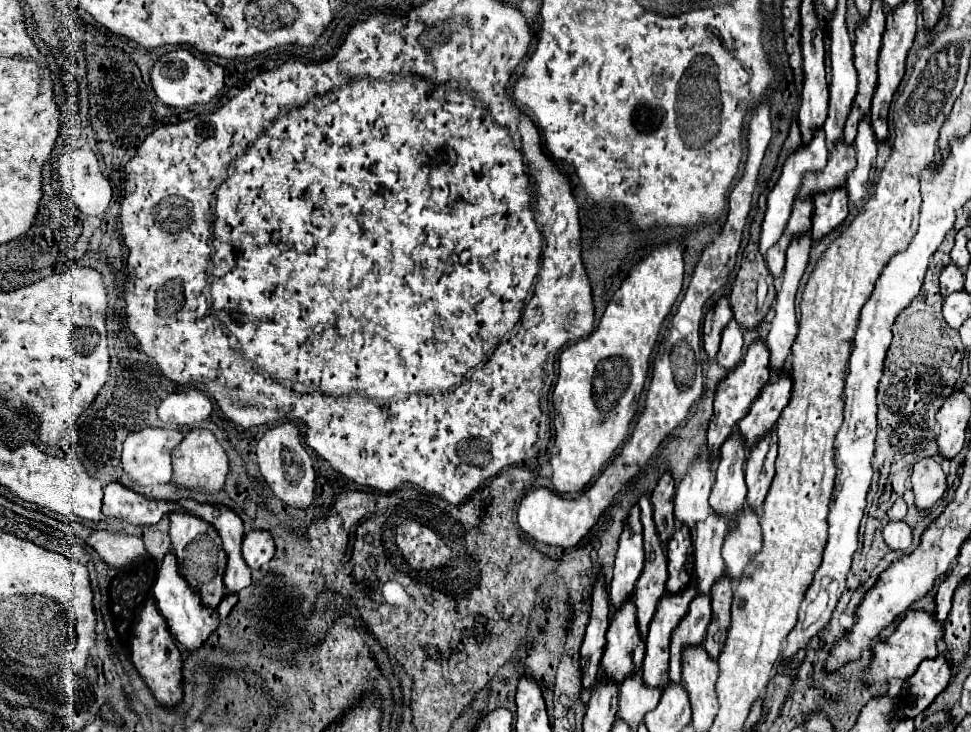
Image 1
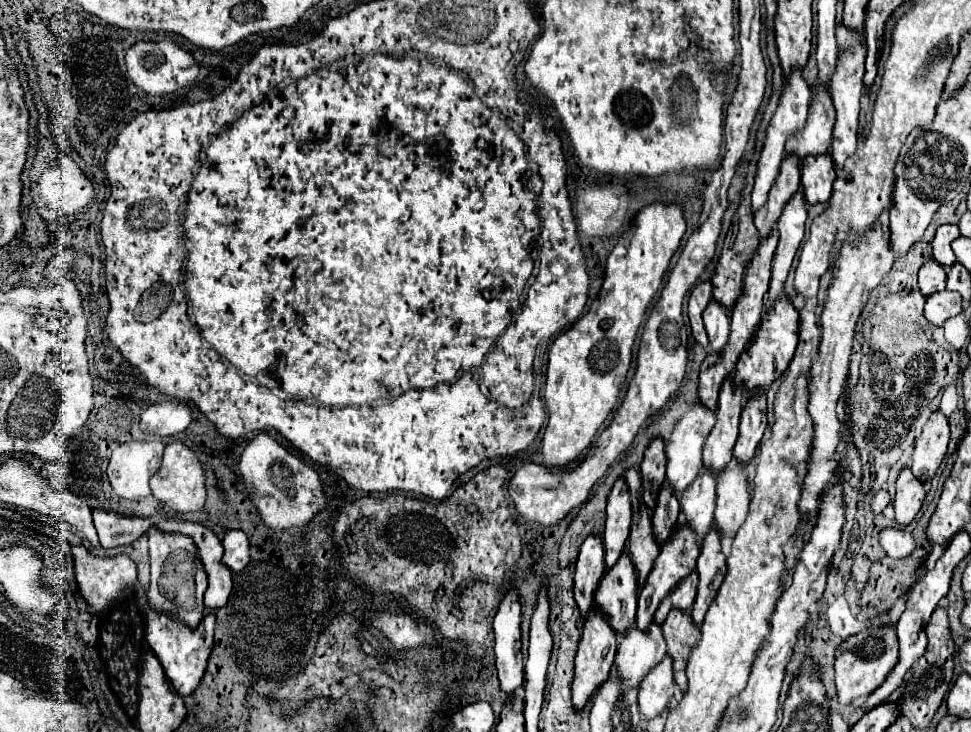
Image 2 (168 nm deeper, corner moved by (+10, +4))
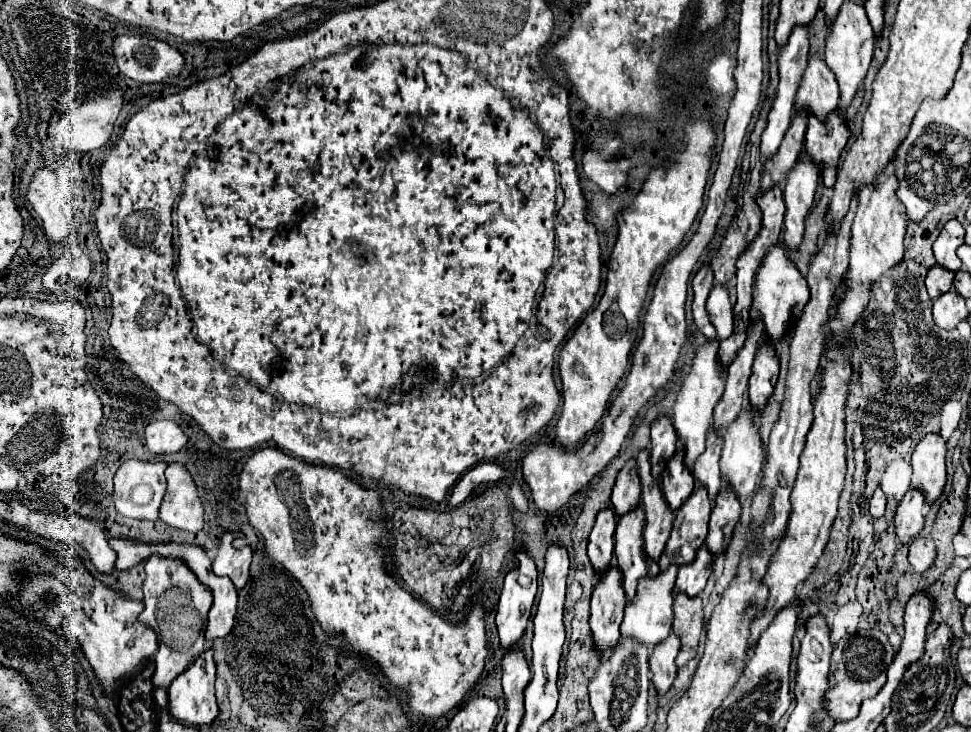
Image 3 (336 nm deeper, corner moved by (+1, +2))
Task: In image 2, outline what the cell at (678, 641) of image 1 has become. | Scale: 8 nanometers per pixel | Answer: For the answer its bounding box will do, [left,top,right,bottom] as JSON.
[655,572,697,624]

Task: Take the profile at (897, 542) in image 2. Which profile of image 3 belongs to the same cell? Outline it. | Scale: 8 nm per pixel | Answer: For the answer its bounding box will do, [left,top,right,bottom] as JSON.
[908,538,936,572]

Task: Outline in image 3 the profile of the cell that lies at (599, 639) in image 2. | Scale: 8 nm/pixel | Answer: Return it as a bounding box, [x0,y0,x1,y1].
[590,566,626,654]

